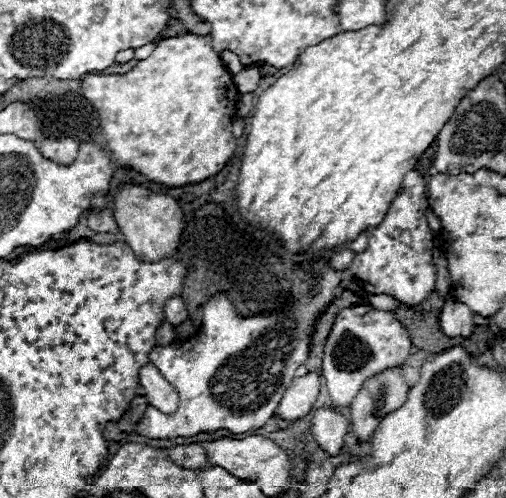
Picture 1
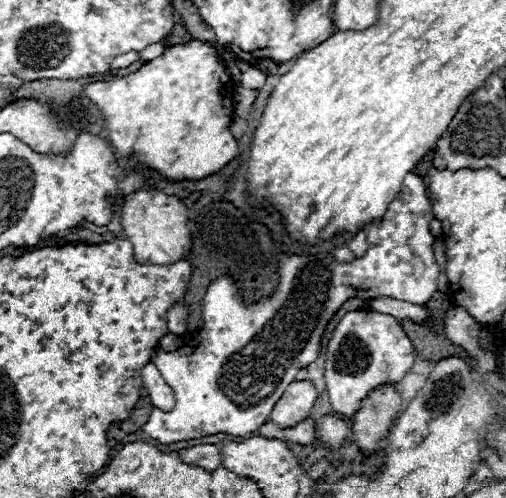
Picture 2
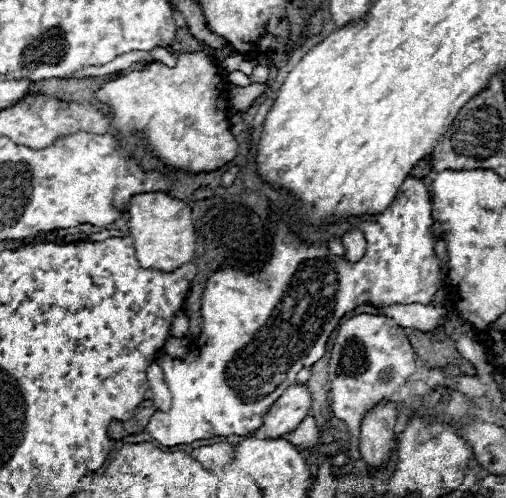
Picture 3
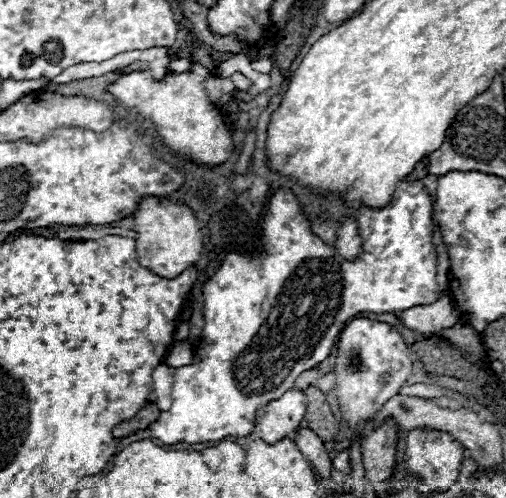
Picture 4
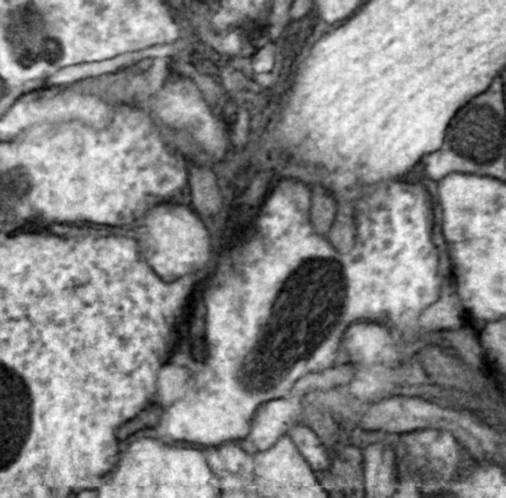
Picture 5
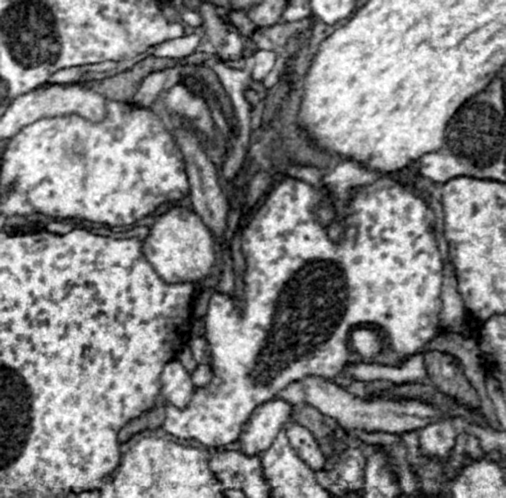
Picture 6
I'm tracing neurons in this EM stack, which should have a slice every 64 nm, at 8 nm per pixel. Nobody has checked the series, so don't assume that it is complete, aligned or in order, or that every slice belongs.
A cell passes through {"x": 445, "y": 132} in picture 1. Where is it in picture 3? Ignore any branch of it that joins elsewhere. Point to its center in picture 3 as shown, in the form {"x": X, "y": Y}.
{"x": 479, "y": 138}

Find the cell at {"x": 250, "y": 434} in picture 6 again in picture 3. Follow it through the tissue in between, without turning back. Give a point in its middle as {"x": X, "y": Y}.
{"x": 285, "y": 415}

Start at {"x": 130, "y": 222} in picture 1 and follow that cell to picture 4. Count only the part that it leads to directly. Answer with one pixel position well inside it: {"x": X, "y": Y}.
{"x": 170, "y": 240}

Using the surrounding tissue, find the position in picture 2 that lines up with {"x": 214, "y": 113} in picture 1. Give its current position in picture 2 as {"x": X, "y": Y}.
{"x": 214, "y": 113}

